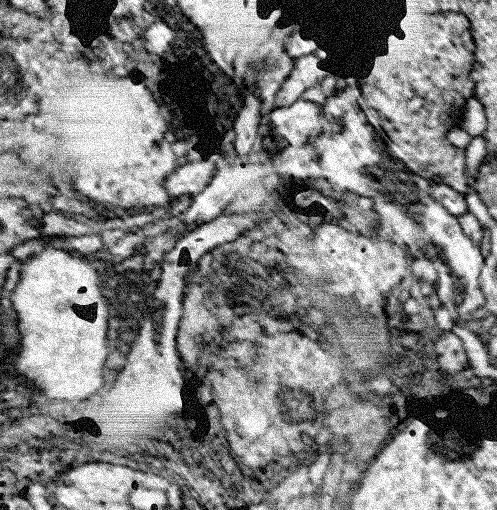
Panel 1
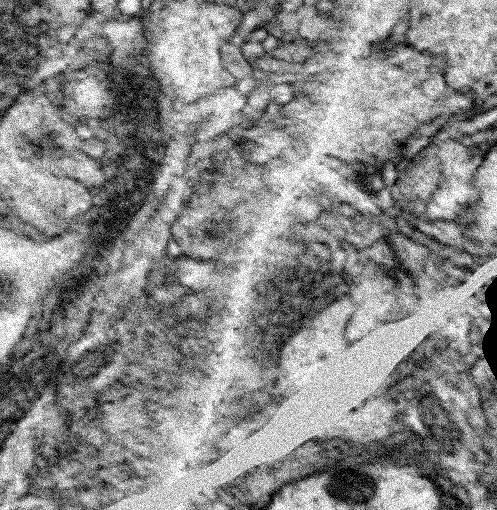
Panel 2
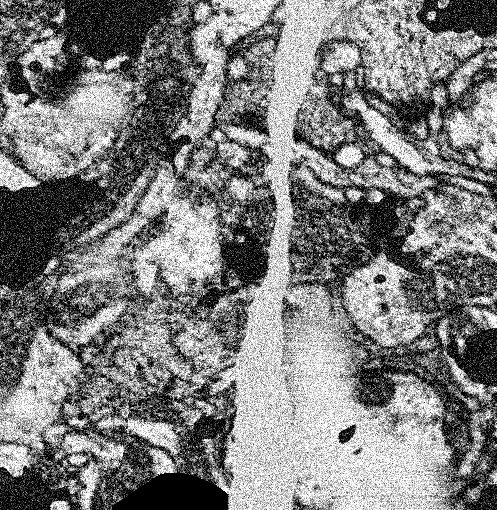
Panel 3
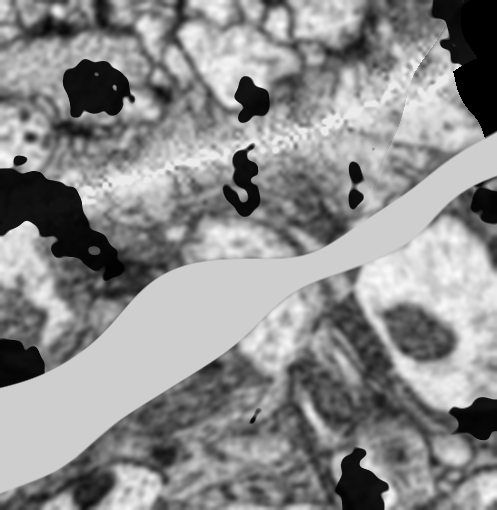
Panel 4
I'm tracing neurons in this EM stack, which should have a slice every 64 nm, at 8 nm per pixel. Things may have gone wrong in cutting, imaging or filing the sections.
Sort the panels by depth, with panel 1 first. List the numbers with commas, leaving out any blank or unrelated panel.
1, 2, 3, 4

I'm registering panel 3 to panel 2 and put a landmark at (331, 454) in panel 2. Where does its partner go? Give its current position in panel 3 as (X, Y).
(361, 355)

